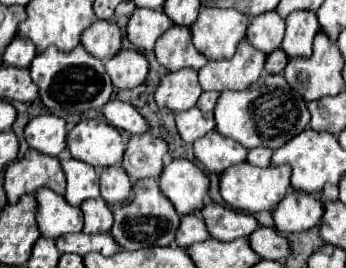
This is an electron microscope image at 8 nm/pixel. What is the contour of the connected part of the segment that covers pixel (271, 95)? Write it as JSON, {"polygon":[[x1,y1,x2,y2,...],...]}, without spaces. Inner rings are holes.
{"polygon":[[266,74,248,90,226,90,214,108,216,130,226,138,240,142,244,148,280,148,308,126,308,106,304,98,294,92,282,74]]}

